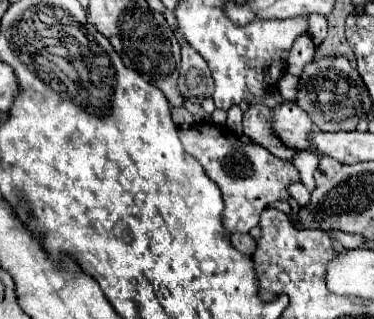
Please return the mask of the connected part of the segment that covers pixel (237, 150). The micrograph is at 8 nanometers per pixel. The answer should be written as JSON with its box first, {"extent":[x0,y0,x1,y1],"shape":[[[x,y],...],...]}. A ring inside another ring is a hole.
{"extent":[180,123,300,233],"shape":[[[204,123],[192,125],[190,129],[180,129],[180,141],[186,153],[194,155],[202,163],[206,175],[220,187],[226,205],[222,221],[230,233],[248,233],[258,225],[262,209],[274,201],[286,201],[290,197],[288,185],[300,181],[298,169],[292,163],[280,161],[262,145],[242,143],[222,125]]]}

